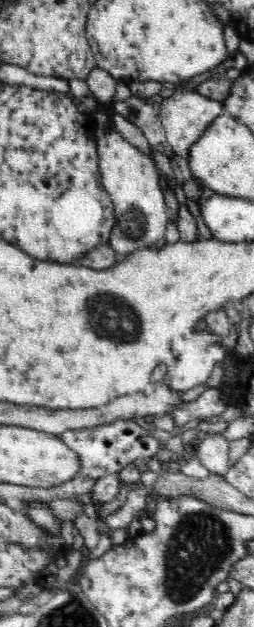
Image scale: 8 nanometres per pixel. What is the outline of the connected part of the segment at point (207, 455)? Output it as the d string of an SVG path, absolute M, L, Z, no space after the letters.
M220 433L215 435L202 435L201 443L194 447L202 465L209 473L225 477L228 471L228 440Z

